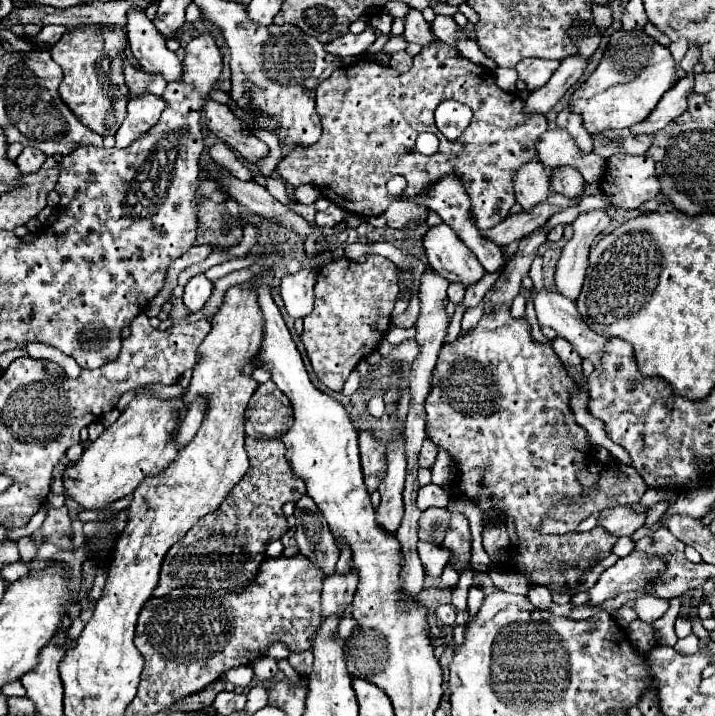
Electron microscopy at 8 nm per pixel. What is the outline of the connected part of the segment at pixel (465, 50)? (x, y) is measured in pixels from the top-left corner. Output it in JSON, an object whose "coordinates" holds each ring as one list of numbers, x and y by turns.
{"coordinates":[[461,40,457,48,459,48,459,52,461,52,463,56,467,56,469,60,475,60,477,64,481,64,481,66,485,66,485,68,489,68,489,70,495,70,495,68,497,68,497,64,479,50,479,46,477,46,475,40]]}

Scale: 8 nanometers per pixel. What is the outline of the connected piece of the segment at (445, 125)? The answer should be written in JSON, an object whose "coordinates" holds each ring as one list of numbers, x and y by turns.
{"coordinates":[[454,100,444,101,435,110,435,124,447,140,455,142,471,124,471,108]]}

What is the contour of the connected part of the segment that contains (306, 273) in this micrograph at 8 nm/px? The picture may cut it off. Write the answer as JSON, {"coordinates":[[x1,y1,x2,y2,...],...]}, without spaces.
{"coordinates":[[301,268,295,274,287,274,281,280,281,298,291,318,305,318,313,310,313,284,317,272,313,268]]}

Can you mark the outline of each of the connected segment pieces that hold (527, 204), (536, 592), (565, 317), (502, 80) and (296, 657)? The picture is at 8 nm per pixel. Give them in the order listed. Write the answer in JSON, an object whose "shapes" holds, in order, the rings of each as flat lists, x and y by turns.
{"shapes":[[[539,158,529,160,519,168,513,176,513,184,515,184,515,198,523,206,523,210,533,208,551,194,549,174]],[[531,586,531,590,529,590,529,600,533,602,533,604,537,604,537,608,549,608,551,604,553,604,553,598,551,598,551,594,549,594,549,590,545,588,545,586]],[[541,290,539,294,535,294,535,312,541,328,553,328,573,346,573,350,581,358,591,360,593,368,601,370,601,356,609,340,595,334,583,322,573,300,567,300,559,292]],[[497,68,497,70,495,70,495,80,497,80,497,84,499,84,503,90,507,90,507,92,517,92,517,90,515,90,515,82,517,82,517,72,515,72,515,68,511,68,511,70,501,70,501,68]],[[307,650,307,652,299,652,299,654,289,654,289,664,301,674,301,676,307,676,311,672,311,664,313,664,313,654]]]}

